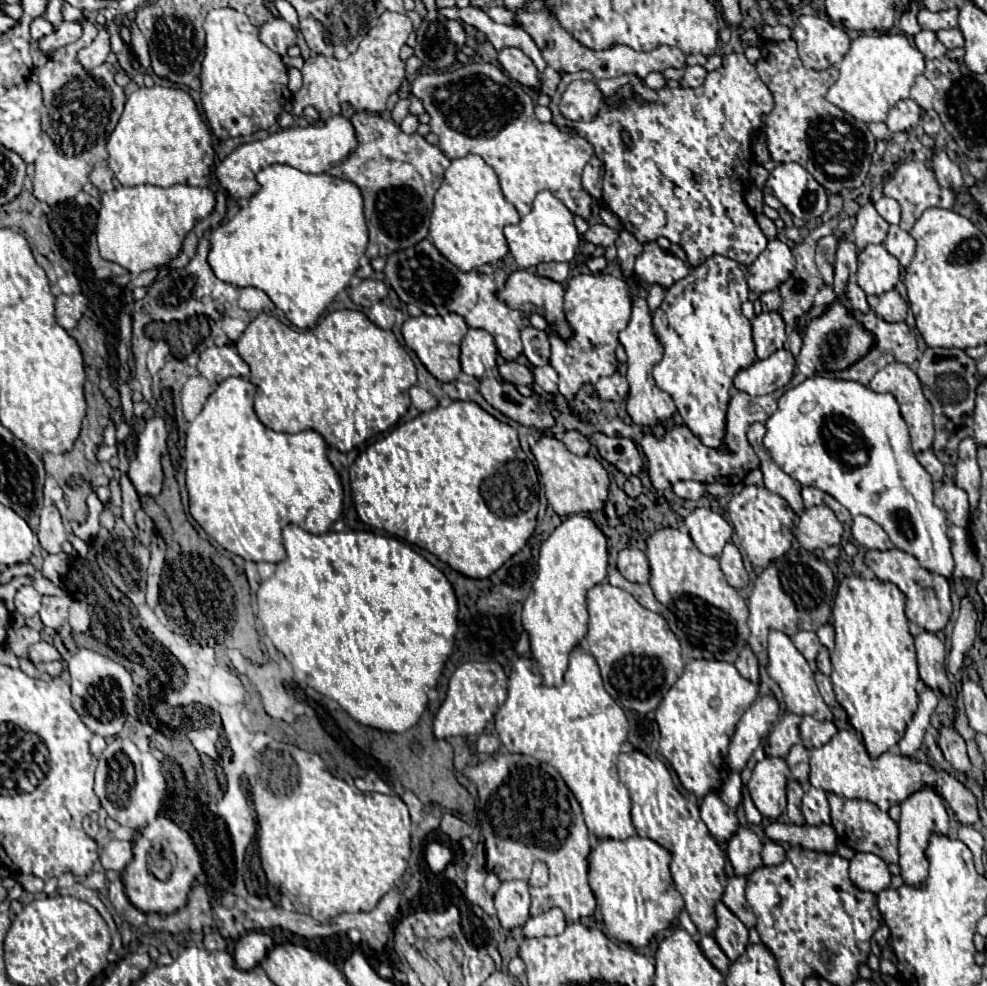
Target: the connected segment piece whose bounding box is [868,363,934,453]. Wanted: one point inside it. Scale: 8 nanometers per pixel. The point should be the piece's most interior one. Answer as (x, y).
(896, 378)

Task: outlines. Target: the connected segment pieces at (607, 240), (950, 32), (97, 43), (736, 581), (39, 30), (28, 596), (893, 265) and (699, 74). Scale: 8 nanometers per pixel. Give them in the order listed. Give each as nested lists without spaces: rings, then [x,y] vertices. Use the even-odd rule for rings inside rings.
[[[592,225],[586,233],[584,233],[584,239],[590,241],[594,245],[600,245],[600,247],[608,247],[612,245],[616,239],[618,239],[618,231],[606,227],[606,225]]]
[[[944,29],[944,31],[938,31],[936,37],[944,43],[946,49],[956,49],[956,47],[964,45],[964,37],[962,37],[960,29]]]
[[[100,27],[100,31],[98,31],[96,39],[92,41],[92,45],[84,47],[78,53],[78,59],[86,69],[92,69],[92,67],[102,65],[106,61],[108,53],[110,53],[110,35],[108,35],[106,27]]]
[[[732,541],[726,543],[726,547],[724,547],[724,553],[720,557],[720,567],[722,567],[722,573],[724,573],[726,581],[732,587],[742,589],[748,583],[748,573],[742,565],[742,555],[740,555],[738,547]]]
[[[38,17],[38,19],[34,19],[34,23],[32,23],[32,41],[36,43],[40,37],[44,37],[44,35],[50,35],[52,33],[52,25],[44,19],[44,17]]]
[[[20,587],[16,591],[16,597],[14,597],[14,605],[16,605],[16,613],[22,615],[24,619],[28,617],[34,617],[40,609],[40,593],[34,589],[34,587]]]
[[[882,243],[862,249],[858,261],[860,267],[856,279],[866,295],[882,295],[894,289],[894,285],[900,281],[900,263]]]
[[[700,65],[686,67],[686,73],[680,81],[680,87],[698,87],[698,85],[702,85],[704,79],[706,79],[706,69],[704,67],[700,67]]]

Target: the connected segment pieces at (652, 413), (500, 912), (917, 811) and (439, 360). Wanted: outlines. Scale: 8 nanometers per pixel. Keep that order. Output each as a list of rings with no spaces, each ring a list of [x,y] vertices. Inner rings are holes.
[[[640,285],[636,297],[634,297],[634,305],[632,305],[632,319],[628,323],[628,327],[624,331],[620,331],[620,343],[624,345],[626,353],[628,353],[628,371],[626,371],[626,379],[630,385],[630,393],[626,397],[626,411],[632,417],[632,421],[640,427],[652,427],[658,425],[660,421],[666,421],[674,415],[676,407],[674,401],[668,393],[660,391],[654,383],[652,377],[652,367],[662,359],[662,345],[654,335],[652,329],[652,315],[648,311],[646,305],[646,289],[644,285]]]
[[[504,881],[498,889],[498,893],[494,895],[494,907],[496,907],[496,915],[500,919],[500,925],[506,931],[522,927],[528,919],[528,909],[530,909],[528,883]]]
[[[924,787],[918,793],[910,795],[902,805],[902,815],[898,821],[899,830],[899,866],[902,869],[900,877],[904,879],[906,885],[914,885],[914,887],[924,887],[926,885],[926,877],[928,877],[928,859],[926,859],[926,845],[930,835],[938,833],[938,835],[948,835],[948,813],[946,813],[946,805],[944,801],[936,795],[936,791],[932,787]]]
[[[450,312],[444,316],[410,317],[402,327],[406,345],[418,355],[424,367],[442,383],[456,381],[460,375],[460,341],[466,335],[466,331],[468,331],[466,321],[460,315]]]

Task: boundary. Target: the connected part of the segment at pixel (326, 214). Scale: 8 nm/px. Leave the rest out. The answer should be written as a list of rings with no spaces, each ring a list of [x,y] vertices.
[[[270,165],[270,167],[262,169],[256,175],[256,179],[260,183],[260,191],[254,197],[250,197],[250,203],[246,207],[242,207],[232,221],[220,225],[216,231],[210,233],[210,245],[212,245],[212,249],[210,249],[210,255],[208,255],[208,263],[210,263],[212,271],[214,271],[214,275],[218,279],[226,281],[226,283],[232,283],[236,287],[258,287],[258,289],[262,289],[274,301],[274,305],[284,311],[284,315],[290,319],[292,325],[296,325],[298,329],[308,329],[308,327],[316,324],[318,317],[334,301],[334,297],[348,287],[352,275],[358,269],[358,261],[360,261],[360,257],[366,251],[366,245],[368,245],[368,227],[366,227],[366,221],[364,221],[361,191],[354,183],[350,183],[350,181],[336,179],[336,177],[332,177],[328,173],[320,173],[320,175],[304,173],[304,171],[294,169],[290,165]]]

